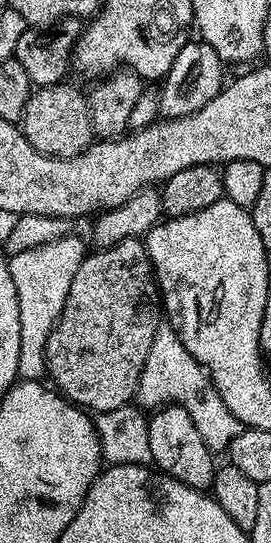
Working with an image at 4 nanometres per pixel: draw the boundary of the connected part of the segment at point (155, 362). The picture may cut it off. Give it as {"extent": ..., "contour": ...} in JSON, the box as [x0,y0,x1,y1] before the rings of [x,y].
{"extent":[136,323,244,451],"contour":[[[169,323],[159,325],[156,339],[152,339],[148,359],[144,359],[144,371],[140,371],[136,401],[139,406],[150,411],[157,410],[163,405],[184,407],[184,411],[192,415],[196,431],[200,431],[204,443],[211,451],[229,450],[232,439],[236,439],[236,435],[240,435],[244,428],[240,419],[236,419],[236,415],[232,415],[232,411],[224,405],[224,399],[218,394],[218,388],[214,386],[214,381],[206,368],[196,363],[192,355],[188,355],[188,347],[180,343],[180,335]]]}

